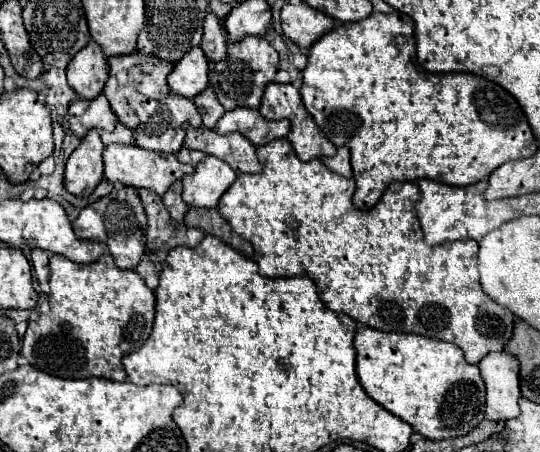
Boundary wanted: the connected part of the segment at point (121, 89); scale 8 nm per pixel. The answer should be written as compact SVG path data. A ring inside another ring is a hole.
M134 52L134 54L128 54L128 56L108 58L108 66L110 66L110 78L108 78L106 86L104 86L104 96L108 98L108 102L112 106L112 112L118 116L118 120L128 128L136 128L136 124L140 124L140 122L138 122L136 112L130 108L126 96L130 92L140 92L144 96L166 96L168 94L166 76L172 72L174 64L168 62L168 60L150 58L150 56Z

